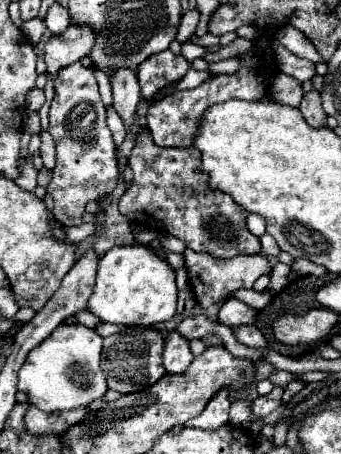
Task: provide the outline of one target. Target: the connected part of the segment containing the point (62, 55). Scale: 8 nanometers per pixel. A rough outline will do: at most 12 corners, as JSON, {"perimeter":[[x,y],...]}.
{"perimeter":[[68,26],[44,46],[48,74],[88,56],[94,32]]}

